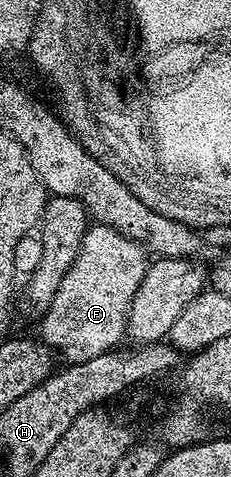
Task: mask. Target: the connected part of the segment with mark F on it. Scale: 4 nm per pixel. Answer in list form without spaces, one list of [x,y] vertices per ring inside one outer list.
[[[93,223],[85,231],[83,245],[71,269],[67,269],[67,277],[59,281],[59,289],[55,289],[55,297],[51,297],[51,305],[45,314],[40,316],[40,338],[47,346],[52,347],[54,352],[61,354],[62,351],[65,354],[66,364],[91,361],[91,357],[99,357],[99,353],[120,348],[127,335],[131,301],[135,301],[135,293],[145,277],[150,262],[150,256],[140,243],[107,225]]]

